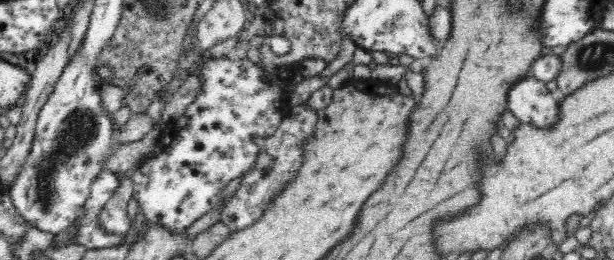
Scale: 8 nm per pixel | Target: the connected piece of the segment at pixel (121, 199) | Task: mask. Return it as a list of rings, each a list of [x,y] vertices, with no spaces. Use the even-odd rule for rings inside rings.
[[[130,173],[118,175],[118,185],[98,215],[105,231],[132,233],[132,224],[126,212],[126,205],[132,196],[134,196],[134,192]]]

